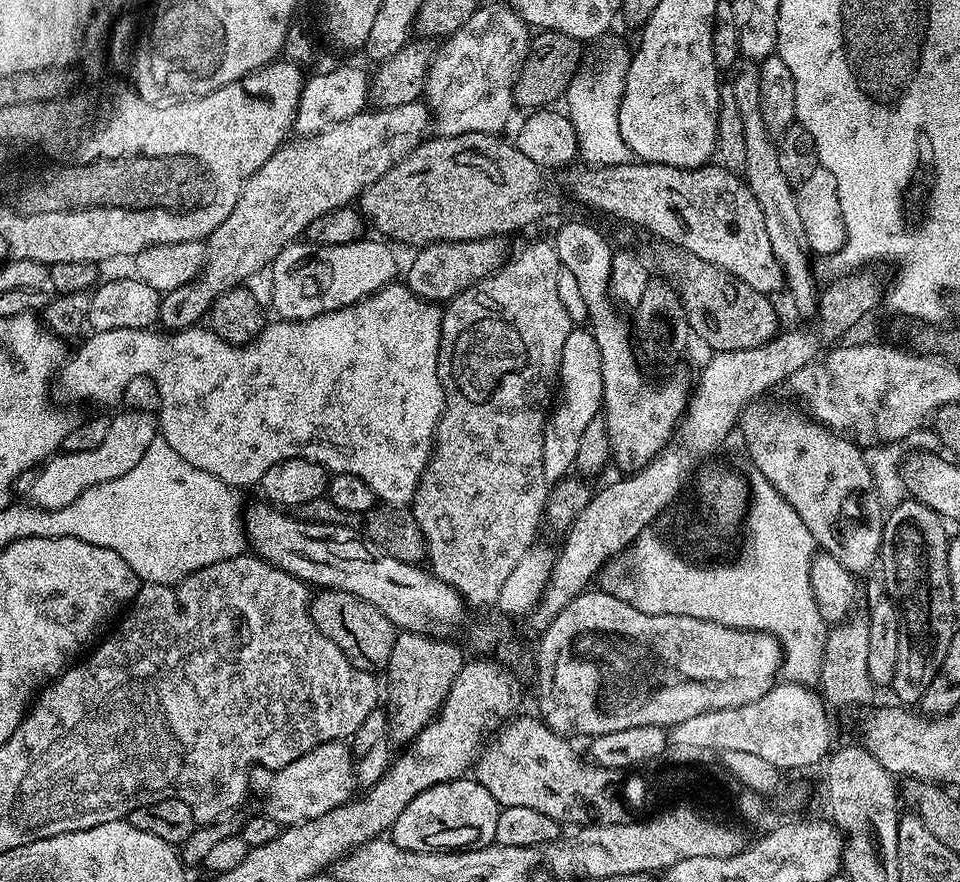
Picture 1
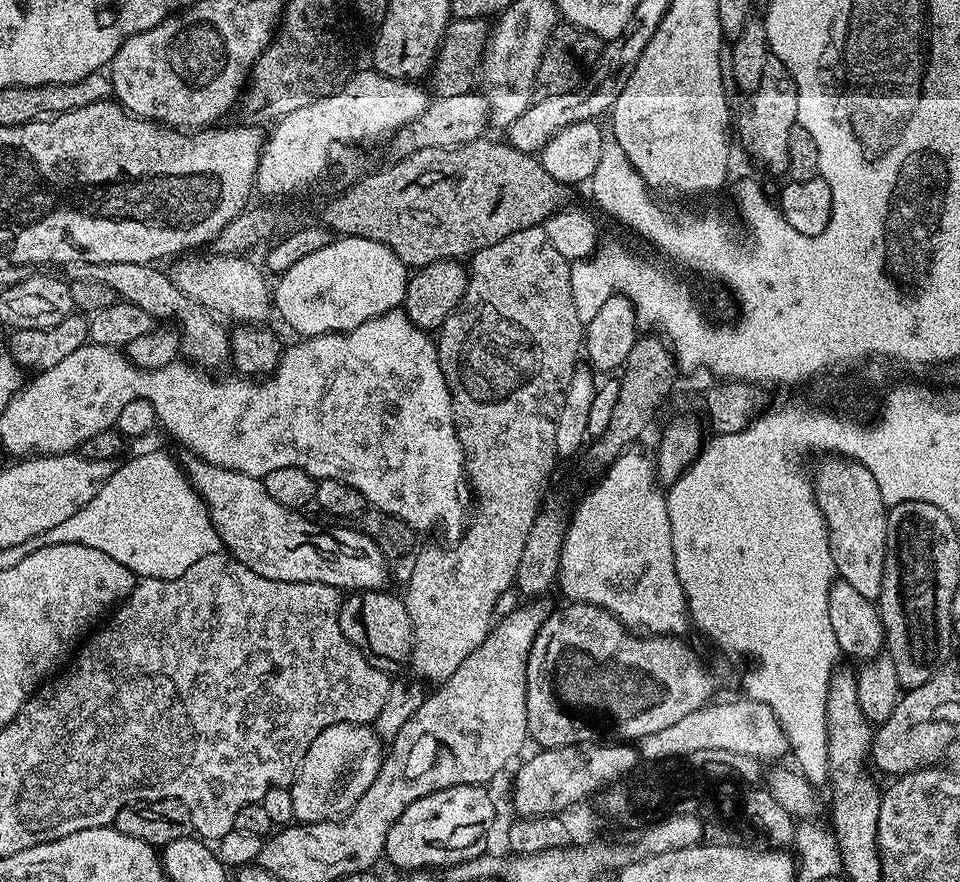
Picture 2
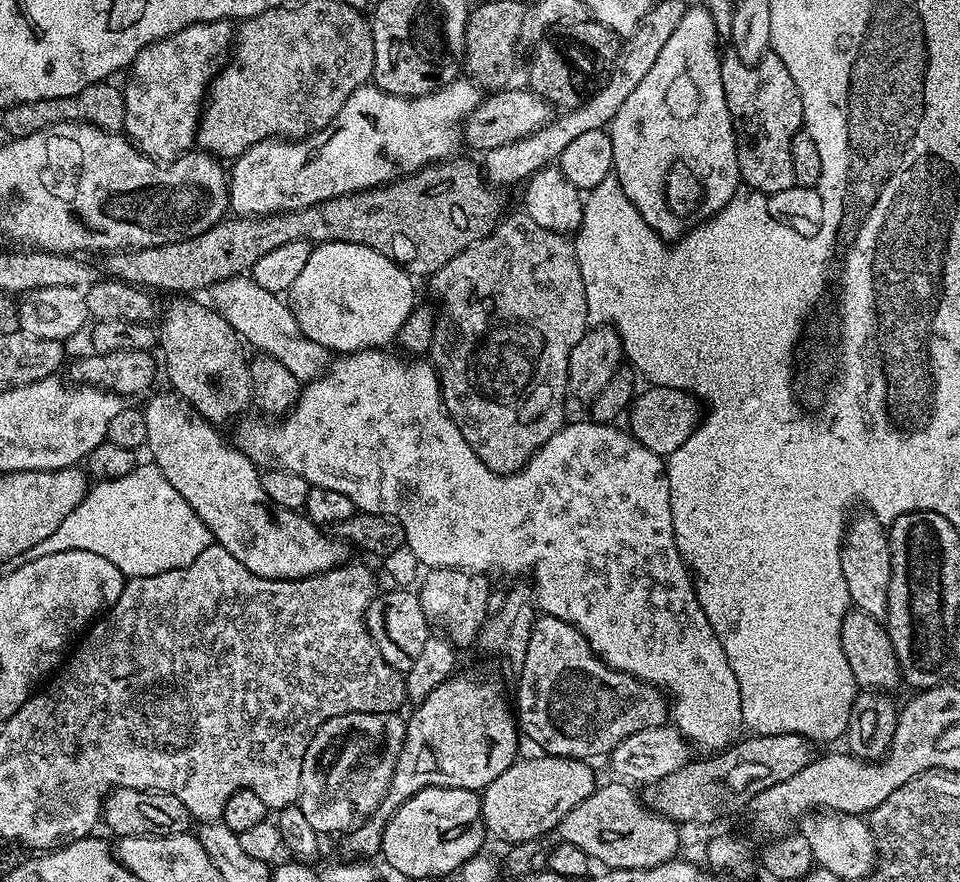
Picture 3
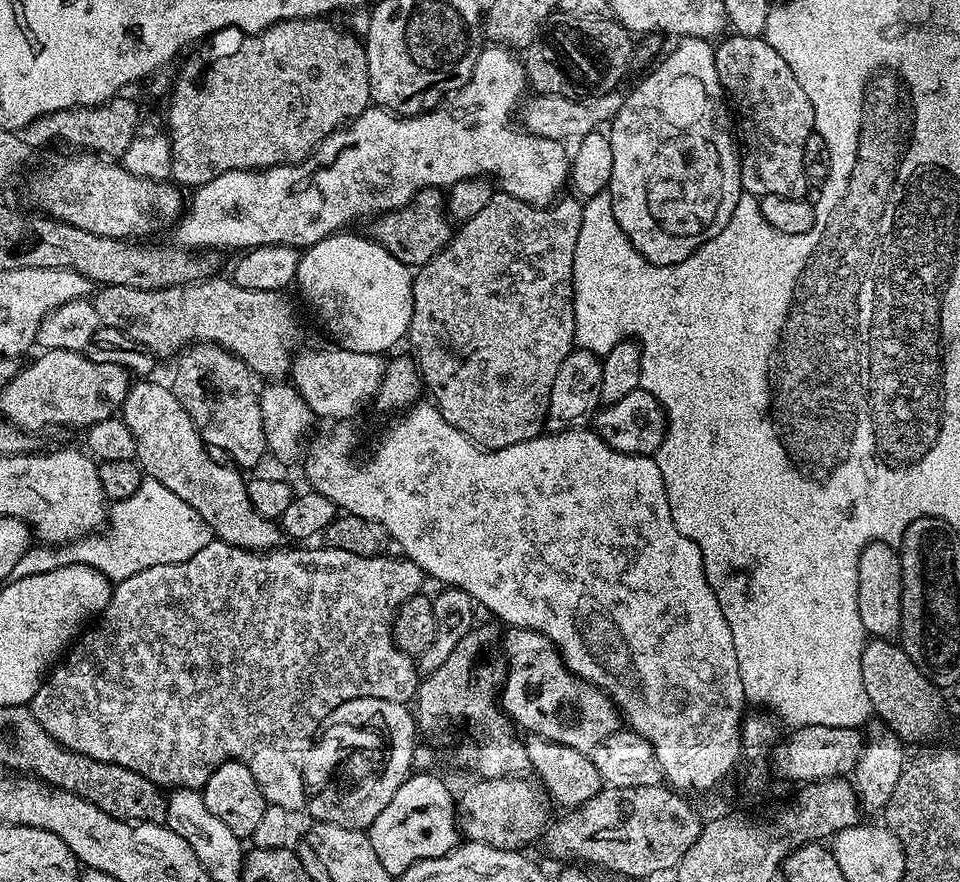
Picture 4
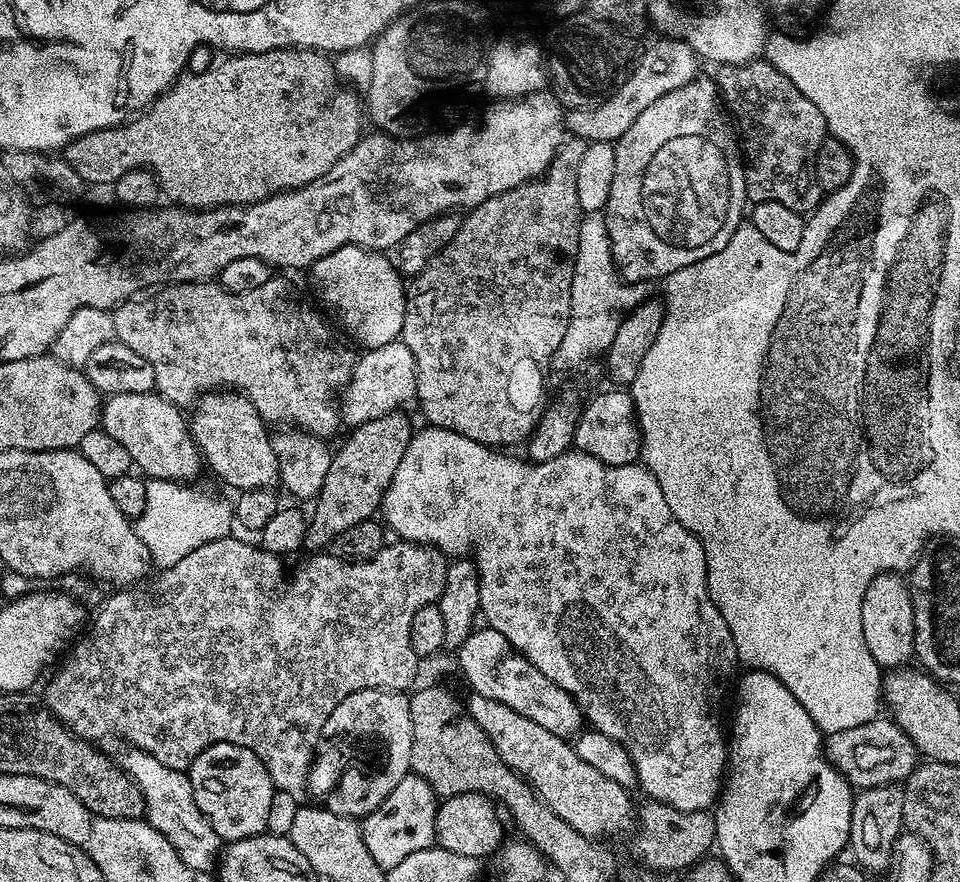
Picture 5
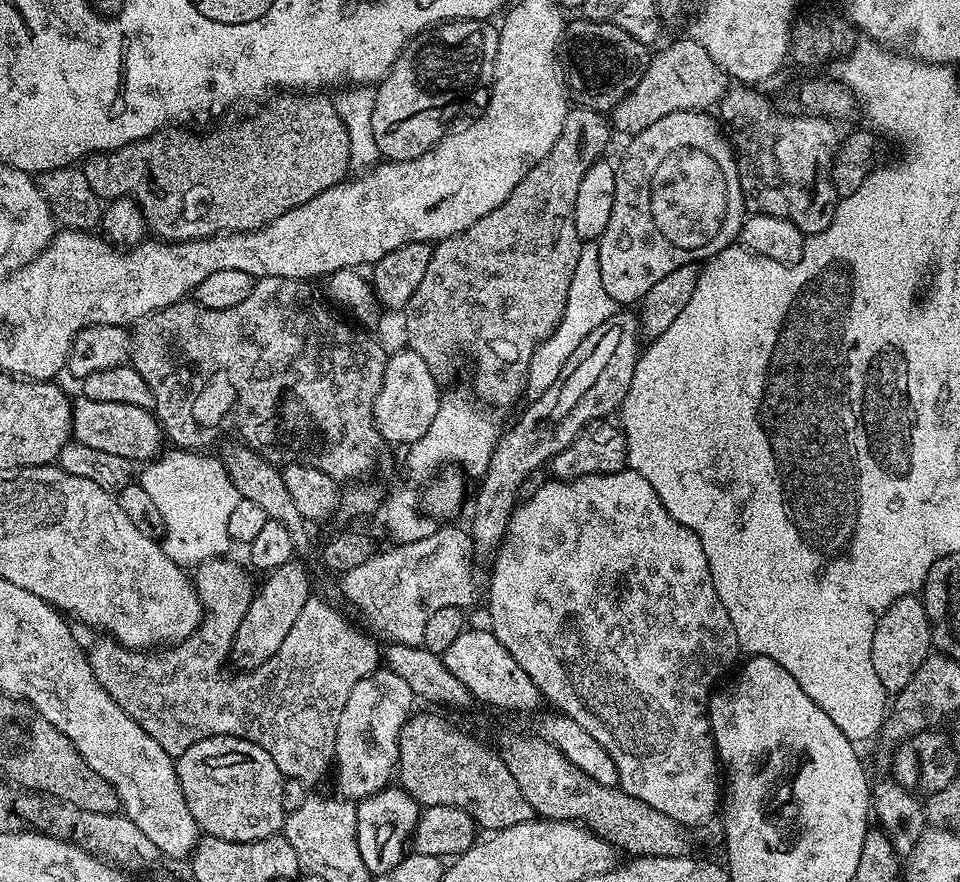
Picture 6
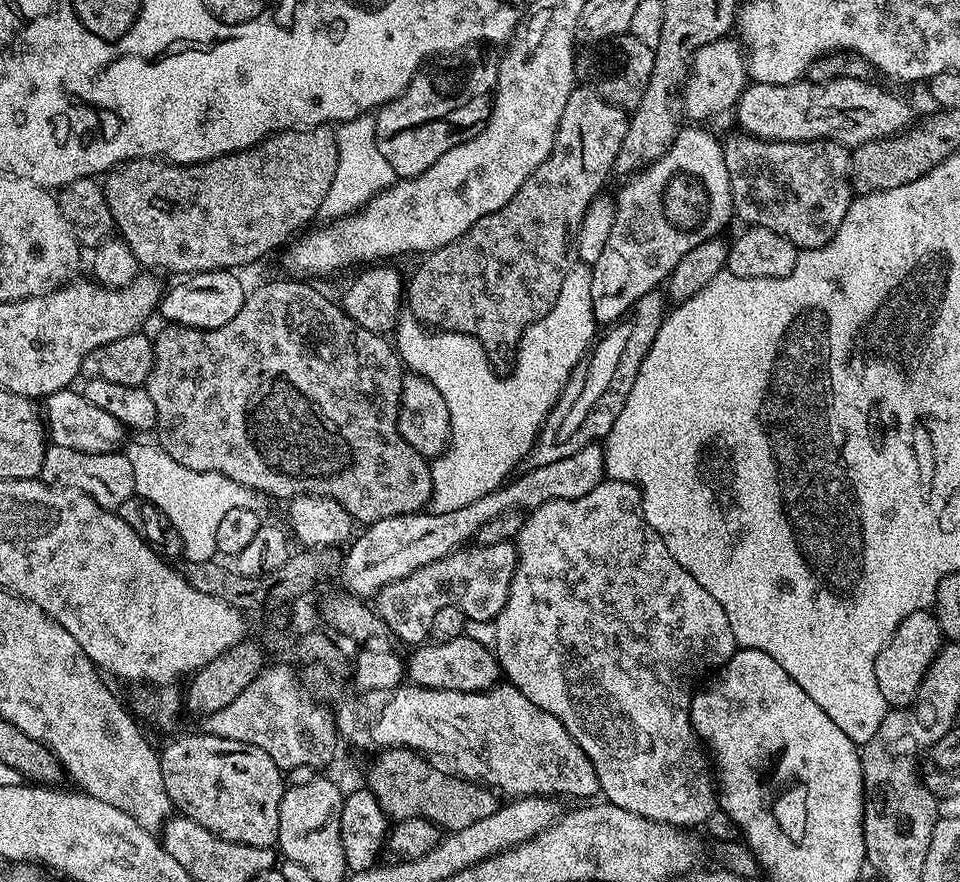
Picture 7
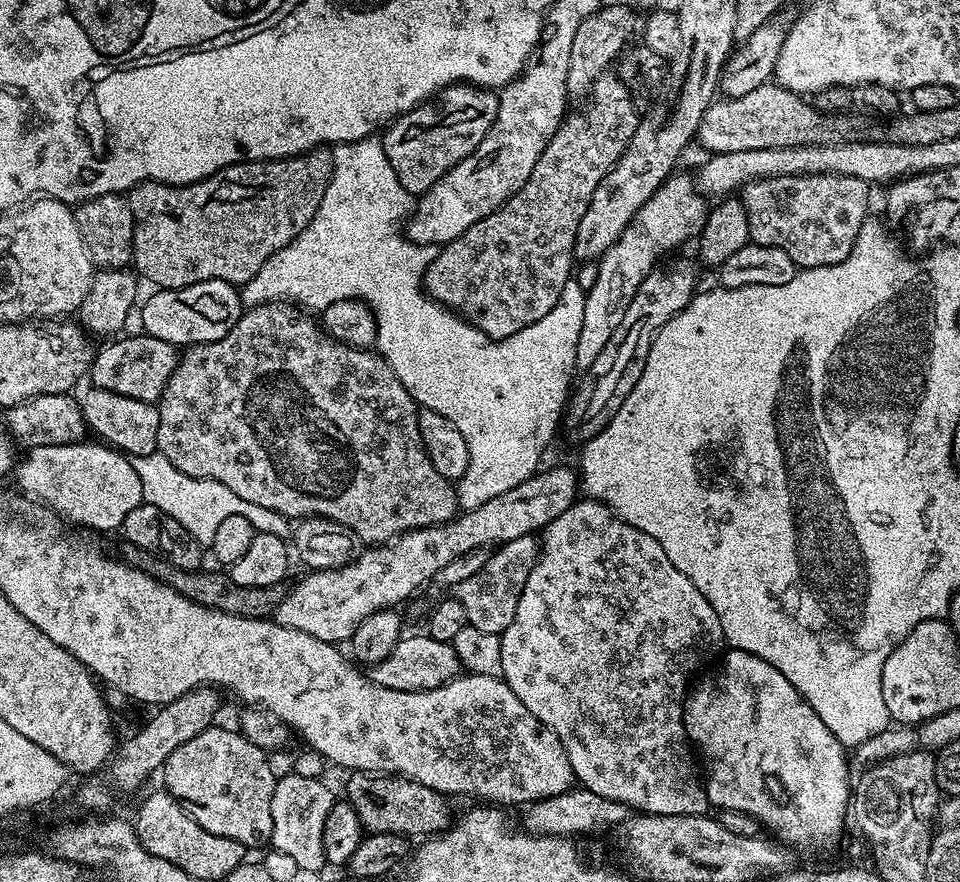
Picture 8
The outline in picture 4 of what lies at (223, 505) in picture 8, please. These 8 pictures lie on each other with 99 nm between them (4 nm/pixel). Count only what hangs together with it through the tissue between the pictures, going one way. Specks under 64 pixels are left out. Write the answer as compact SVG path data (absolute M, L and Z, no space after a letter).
M145 478L142 486L138 486L138 490L134 490L134 494L115 501L107 509L106 527L99 534L89 534L79 542L62 544L59 547L33 547L26 557L26 564L29 564L27 566L29 569L39 569L42 572L54 570L59 564L85 564L98 570L108 580L119 582L130 578L138 570L146 570L150 566L186 562L190 558L194 558L194 554L198 554L198 550L202 550L202 546L206 546L212 539L214 537L210 526L206 526L206 522L200 517L198 510L186 506L186 502L182 502L182 498L178 498L178 494L174 494L174 490L166 490L166 486L162 486L162 482Z

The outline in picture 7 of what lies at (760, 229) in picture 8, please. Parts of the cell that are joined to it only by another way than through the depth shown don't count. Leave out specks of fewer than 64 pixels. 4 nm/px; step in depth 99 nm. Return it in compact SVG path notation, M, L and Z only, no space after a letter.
M743 131L736 133L727 141L723 141L724 157L726 158L726 170L730 174L730 190L732 191L732 211L735 219L741 220L741 225L753 228L765 228L774 230L774 234L782 234L797 250L806 248L821 248L826 246L838 234L838 226L842 226L842 218L846 218L846 210L850 210L854 199L852 182L848 179L848 162L850 159L849 149L843 144L833 140L807 140L806 142L778 142L777 140L759 140L756 136L749 136Z

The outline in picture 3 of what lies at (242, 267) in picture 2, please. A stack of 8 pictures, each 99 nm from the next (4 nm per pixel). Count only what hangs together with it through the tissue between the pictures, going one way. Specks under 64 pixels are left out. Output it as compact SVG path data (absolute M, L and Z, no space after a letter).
M239 274L213 284L210 295L211 307L222 318L226 318L226 322L230 322L241 340L251 347L253 344L263 355L278 358L278 362L282 362L282 366L286 366L286 370L290 370L294 378L307 382L316 379L327 369L330 363L328 349L318 346L318 342L310 342L310 338L302 334L291 307L277 293L262 290L262 286L258 286L258 282L254 282L251 275Z

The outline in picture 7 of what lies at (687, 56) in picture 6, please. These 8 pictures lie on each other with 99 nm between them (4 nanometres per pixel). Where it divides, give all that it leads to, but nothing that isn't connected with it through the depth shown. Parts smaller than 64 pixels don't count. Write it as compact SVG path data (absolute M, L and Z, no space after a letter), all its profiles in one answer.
M736 38L715 40L702 46L692 57L682 85L682 112L692 122L708 122L711 116L731 113L749 83L746 53Z

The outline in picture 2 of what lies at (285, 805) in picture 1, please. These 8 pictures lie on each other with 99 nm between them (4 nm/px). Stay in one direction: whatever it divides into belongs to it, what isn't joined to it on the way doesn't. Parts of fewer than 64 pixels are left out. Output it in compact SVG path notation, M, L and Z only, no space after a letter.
M335 724L306 750L306 758L298 766L291 782L293 814L302 824L317 824L323 820L338 820L347 816L352 807L370 790L370 782L378 778L380 763L384 761L385 745L376 734L375 727L366 724Z

